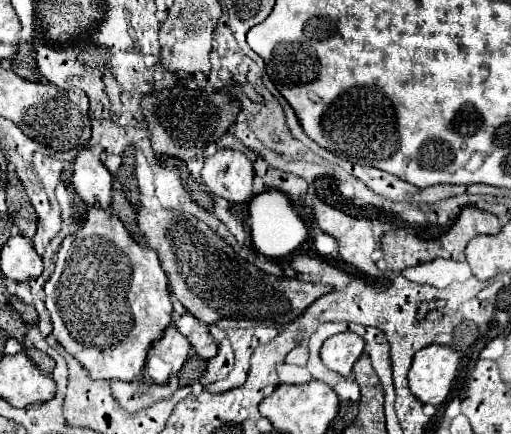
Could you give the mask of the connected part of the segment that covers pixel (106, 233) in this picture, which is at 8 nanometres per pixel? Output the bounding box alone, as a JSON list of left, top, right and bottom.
[43,207,173,381]

